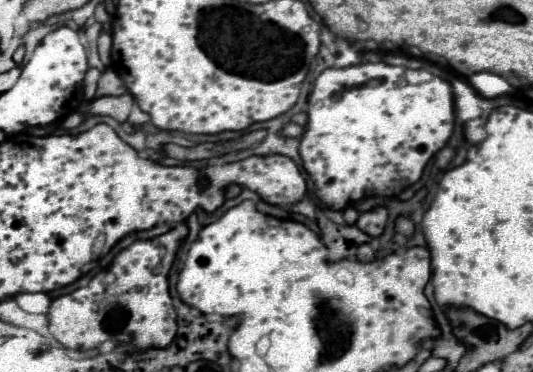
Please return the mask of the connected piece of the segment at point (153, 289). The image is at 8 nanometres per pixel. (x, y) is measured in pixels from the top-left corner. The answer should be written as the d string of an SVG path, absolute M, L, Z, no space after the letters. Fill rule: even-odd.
M182 222L162 236L130 244L108 268L114 274L114 282L104 282L106 272L102 272L86 288L58 296L52 302L48 312L50 334L70 350L98 348L106 340L126 344L128 348L150 348L150 344L166 348L178 328L168 292L168 272L186 236L188 226Z

